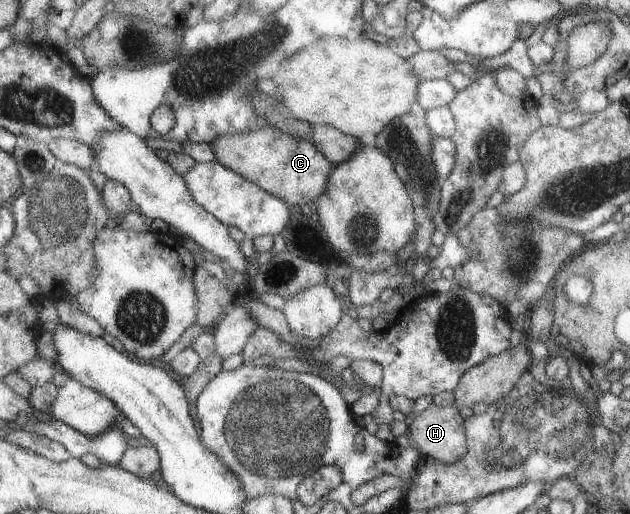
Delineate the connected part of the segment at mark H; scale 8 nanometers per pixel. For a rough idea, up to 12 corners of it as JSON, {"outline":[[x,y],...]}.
{"outline":[[431,404],[407,435],[424,457],[452,464],[467,450],[456,405]]}

